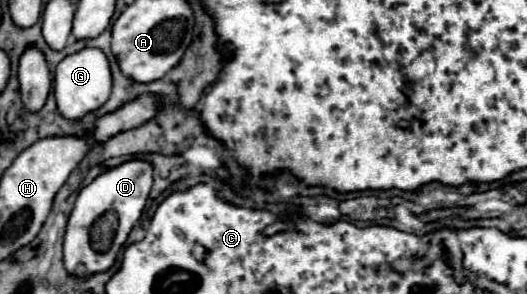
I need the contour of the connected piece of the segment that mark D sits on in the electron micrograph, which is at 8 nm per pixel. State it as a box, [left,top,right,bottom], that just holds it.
[63,160,153,276]

